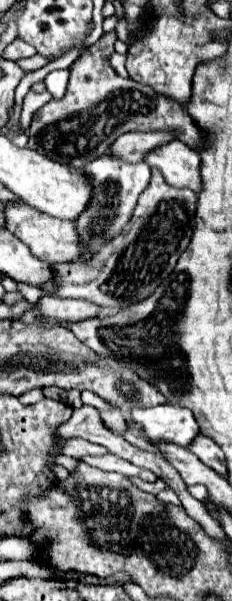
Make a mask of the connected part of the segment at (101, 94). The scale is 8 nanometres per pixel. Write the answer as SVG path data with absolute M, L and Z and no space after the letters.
M106 33L98 43L88 47L88 51L82 53L82 57L72 65L70 69L70 83L62 99L52 99L46 103L32 119L30 129L28 129L28 147L32 151L40 151L42 155L56 159L60 163L70 163L76 169L84 169L84 165L100 155L104 155L110 145L128 131L170 131L174 129L178 133L178 139L184 141L186 145L200 149L202 147L202 133L196 127L196 123L190 121L190 117L184 113L184 109L170 99L164 99L162 95L156 95L150 87L144 87L132 79L120 77L108 63L110 55L114 53L114 41L116 33Z

